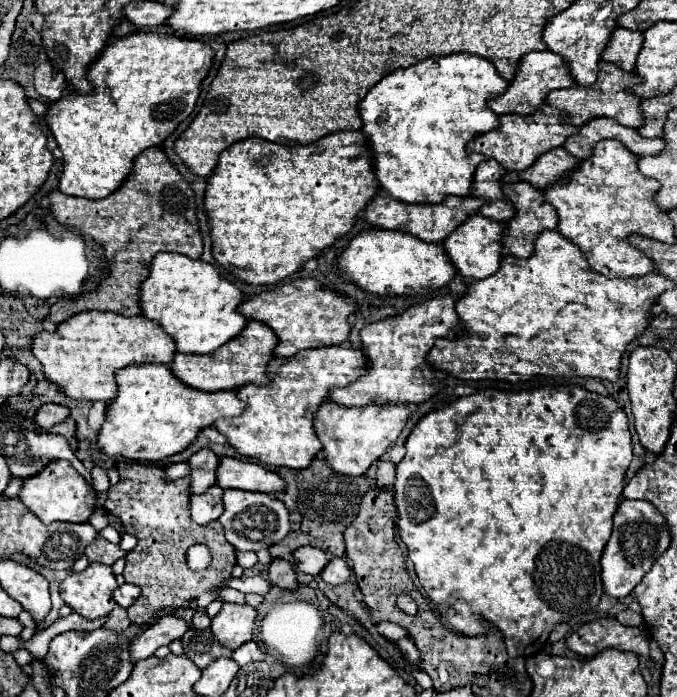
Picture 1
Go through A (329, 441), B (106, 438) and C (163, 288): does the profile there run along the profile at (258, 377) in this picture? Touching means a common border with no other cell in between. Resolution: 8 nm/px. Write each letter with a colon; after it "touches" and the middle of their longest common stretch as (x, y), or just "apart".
A: apart
B: touches (195, 387)
C: touches (218, 347)

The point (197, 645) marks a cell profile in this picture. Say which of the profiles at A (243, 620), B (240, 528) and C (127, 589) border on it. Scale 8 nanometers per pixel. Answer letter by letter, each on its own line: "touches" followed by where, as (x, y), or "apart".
A: touches (218, 641)
B: apart
C: apart

